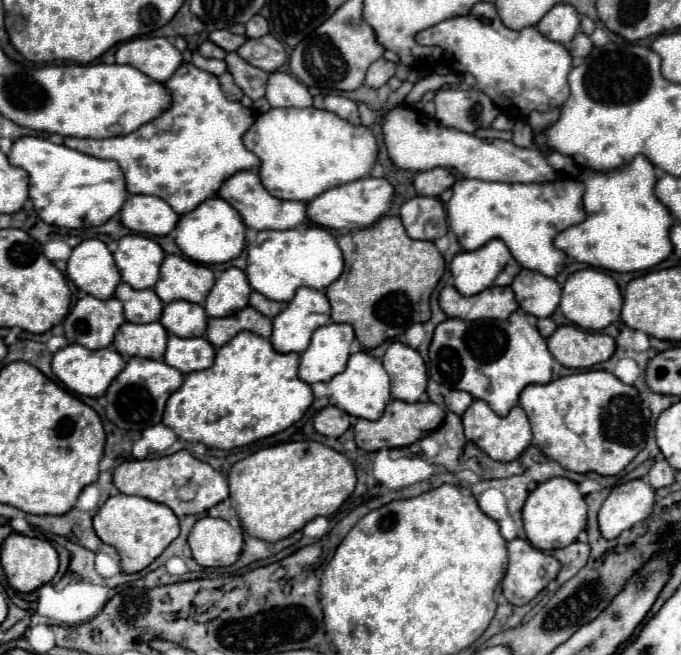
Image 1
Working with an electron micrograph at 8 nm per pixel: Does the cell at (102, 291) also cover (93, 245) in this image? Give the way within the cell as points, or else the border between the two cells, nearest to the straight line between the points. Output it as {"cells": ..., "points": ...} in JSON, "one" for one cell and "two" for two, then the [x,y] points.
{"cells":"one","points":[[111,284],[101,261]]}

